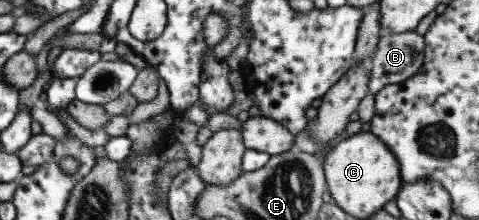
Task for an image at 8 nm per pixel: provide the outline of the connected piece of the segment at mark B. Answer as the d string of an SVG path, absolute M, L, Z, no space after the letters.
M413 30L381 35L369 59L367 93L411 77L422 65L423 48L423 36Z

